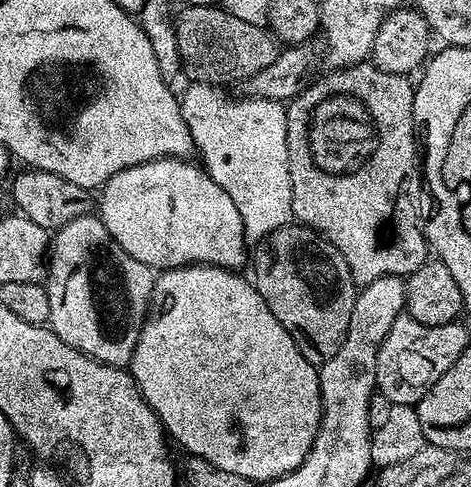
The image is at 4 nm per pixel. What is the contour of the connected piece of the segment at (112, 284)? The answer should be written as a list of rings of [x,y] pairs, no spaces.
[[[90,213],[67,221],[67,225],[58,227],[51,239],[47,256],[47,274],[43,286],[47,301],[51,301],[51,313],[48,326],[67,345],[79,349],[92,359],[112,367],[128,368],[135,345],[139,341],[141,326],[151,311],[153,297],[154,268],[135,261],[107,233],[107,225],[96,214]]]

